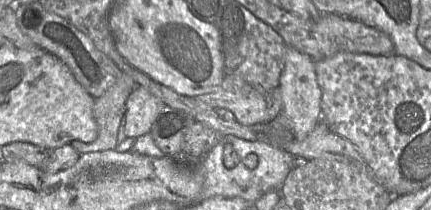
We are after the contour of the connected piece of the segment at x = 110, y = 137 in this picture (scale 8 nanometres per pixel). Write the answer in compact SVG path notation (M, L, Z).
M123 73L117 82L102 96L95 98L93 115L98 126L98 136L91 143L72 141L70 145L80 154L114 150L117 134L125 114L126 101L135 87L134 80Z

